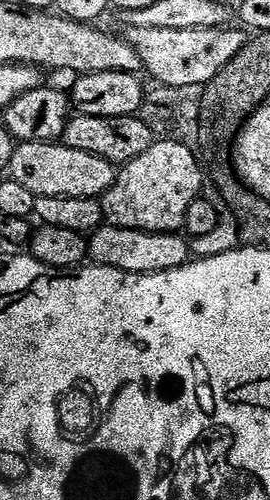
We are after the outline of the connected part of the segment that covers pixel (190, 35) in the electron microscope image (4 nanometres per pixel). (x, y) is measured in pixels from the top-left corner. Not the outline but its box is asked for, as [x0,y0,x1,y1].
[126,26,249,89]

